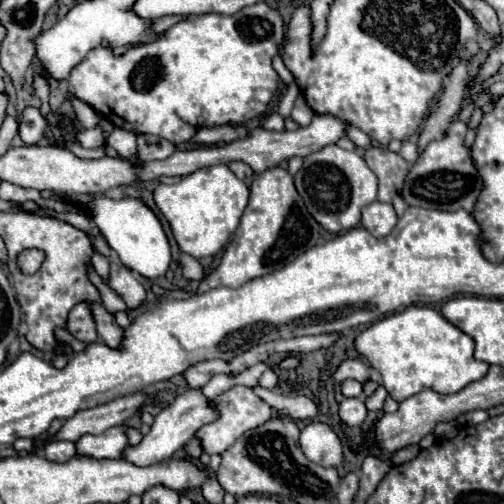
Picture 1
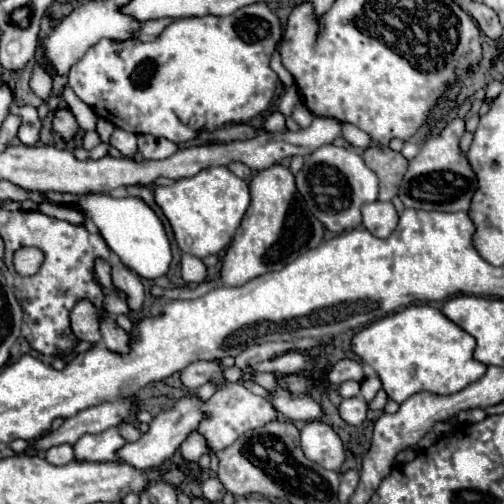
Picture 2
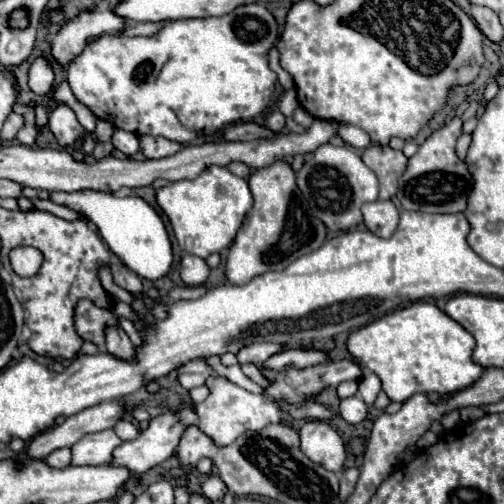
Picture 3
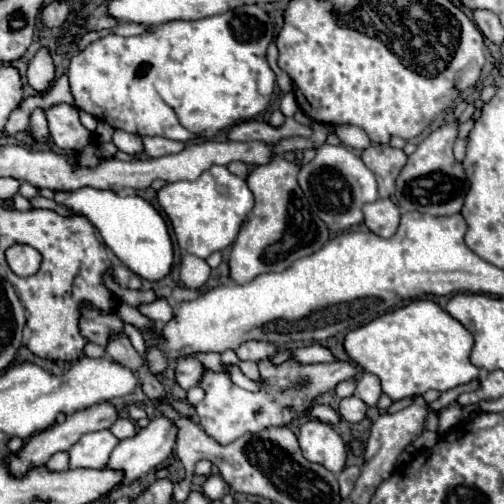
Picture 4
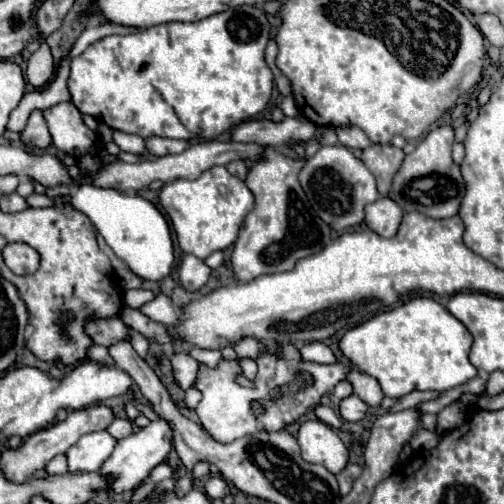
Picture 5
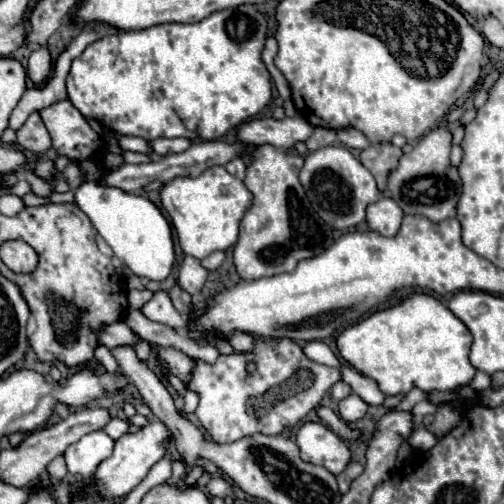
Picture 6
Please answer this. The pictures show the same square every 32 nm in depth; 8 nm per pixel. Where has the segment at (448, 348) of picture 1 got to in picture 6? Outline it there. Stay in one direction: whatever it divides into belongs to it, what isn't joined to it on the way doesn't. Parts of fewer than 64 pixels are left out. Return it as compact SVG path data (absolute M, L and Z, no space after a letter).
M414 292L396 306L370 314L358 324L348 326L336 338L340 356L360 374L372 378L386 396L406 394L414 386L428 392L428 390L454 390L462 384L468 384L476 374L474 366L468 360L470 344L472 344L472 334L468 332L468 328L440 300L424 292Z

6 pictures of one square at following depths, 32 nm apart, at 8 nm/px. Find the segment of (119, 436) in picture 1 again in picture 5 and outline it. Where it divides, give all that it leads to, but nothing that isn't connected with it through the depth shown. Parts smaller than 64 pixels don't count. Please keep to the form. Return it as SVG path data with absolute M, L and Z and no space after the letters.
M106 432L84 434L72 448L68 448L68 468L70 472L96 472L100 464L112 454L116 440Z

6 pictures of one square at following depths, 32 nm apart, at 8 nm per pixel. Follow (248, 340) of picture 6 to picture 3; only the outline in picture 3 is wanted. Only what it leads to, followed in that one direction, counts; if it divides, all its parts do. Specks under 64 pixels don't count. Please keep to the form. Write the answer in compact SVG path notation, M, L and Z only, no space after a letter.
M248 344L244 348L240 348L240 352L236 354L238 356L238 362L244 364L244 362L254 362L254 364L262 364L266 362L272 354L276 354L280 350L278 344Z

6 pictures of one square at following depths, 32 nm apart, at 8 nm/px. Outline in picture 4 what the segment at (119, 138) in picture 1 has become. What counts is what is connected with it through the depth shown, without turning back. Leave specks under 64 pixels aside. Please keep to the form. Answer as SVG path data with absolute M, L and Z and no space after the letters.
M116 130L116 132L114 132L112 142L118 146L118 150L128 152L128 154L134 154L134 156L144 152L142 138L140 138L140 136L136 136L136 134L128 134L128 132L120 132L120 130Z

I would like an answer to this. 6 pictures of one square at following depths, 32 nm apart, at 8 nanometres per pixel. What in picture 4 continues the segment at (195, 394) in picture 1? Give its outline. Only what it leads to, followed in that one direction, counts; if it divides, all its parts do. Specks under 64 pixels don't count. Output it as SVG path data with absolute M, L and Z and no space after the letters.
M158 416L158 418L150 420L150 424L146 428L142 428L136 436L120 440L120 444L114 448L114 452L112 452L106 468L124 474L122 482L118 486L130 486L136 480L144 478L150 470L154 470L156 466L160 466L172 454L174 442L176 442L176 426L168 418Z

